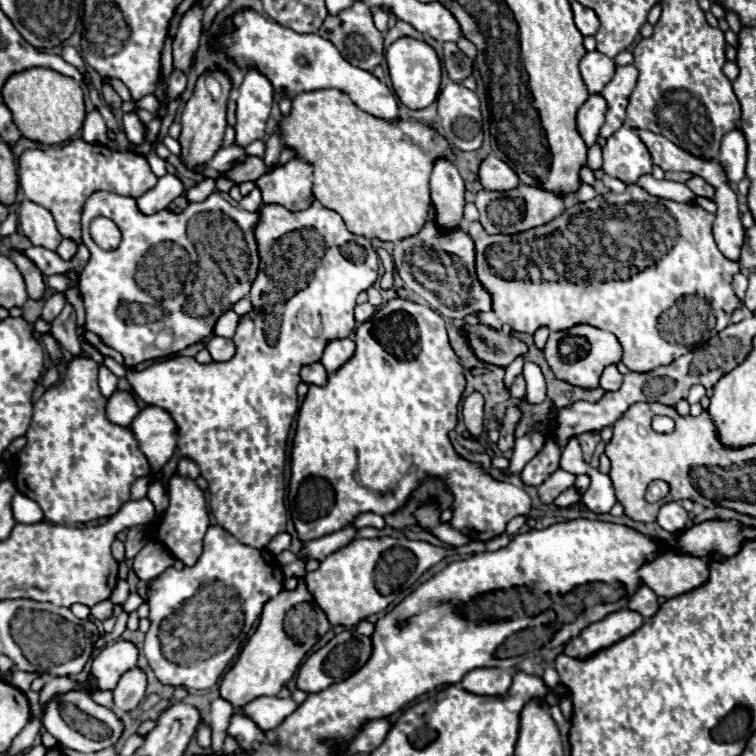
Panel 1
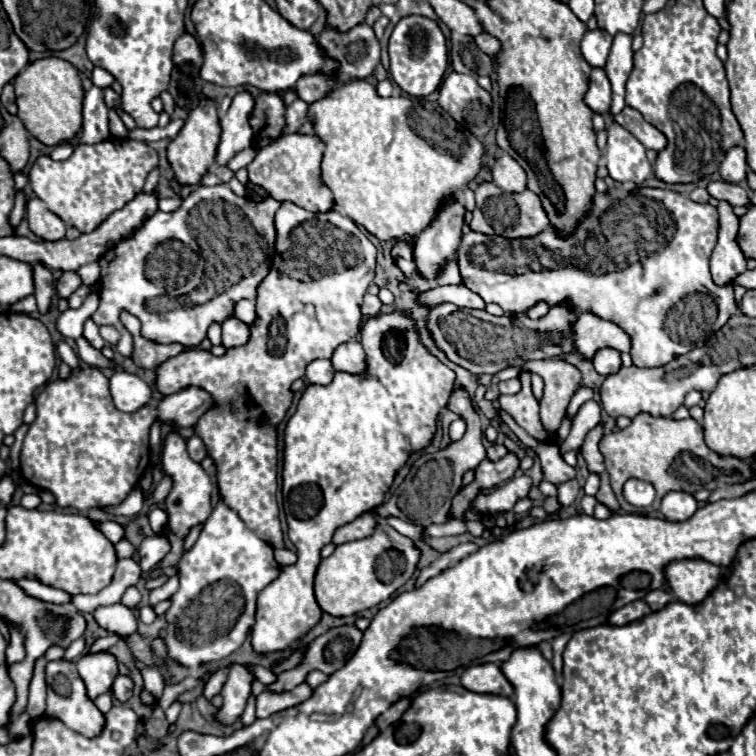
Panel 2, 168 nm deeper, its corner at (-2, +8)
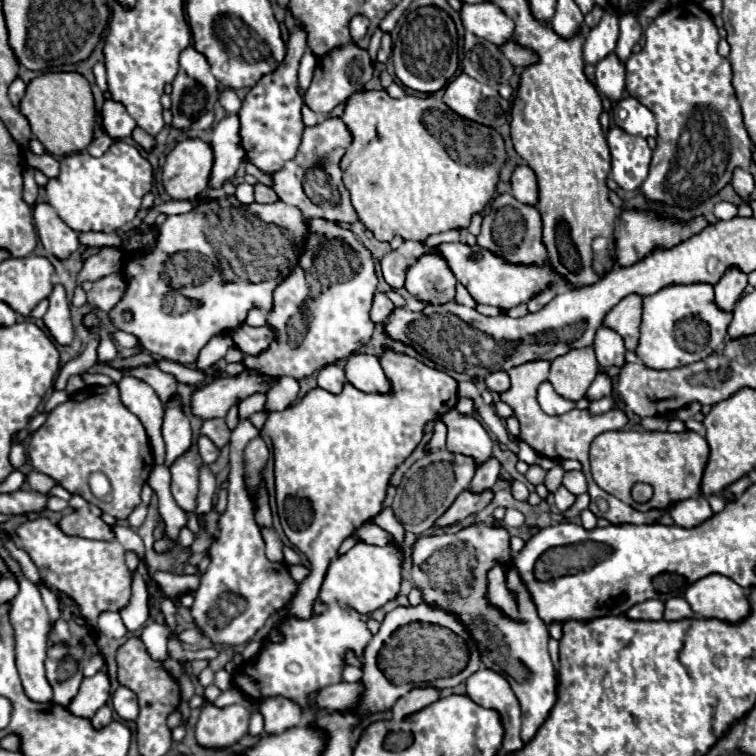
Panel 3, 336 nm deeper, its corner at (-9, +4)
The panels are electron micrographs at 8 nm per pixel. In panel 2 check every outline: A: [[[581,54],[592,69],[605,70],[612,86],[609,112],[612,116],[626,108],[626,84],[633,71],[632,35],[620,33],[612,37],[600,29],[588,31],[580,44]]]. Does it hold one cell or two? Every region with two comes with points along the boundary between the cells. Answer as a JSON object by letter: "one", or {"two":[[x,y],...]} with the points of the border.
{"A":{"two":[[613,37],[608,53],[604,69]]}}

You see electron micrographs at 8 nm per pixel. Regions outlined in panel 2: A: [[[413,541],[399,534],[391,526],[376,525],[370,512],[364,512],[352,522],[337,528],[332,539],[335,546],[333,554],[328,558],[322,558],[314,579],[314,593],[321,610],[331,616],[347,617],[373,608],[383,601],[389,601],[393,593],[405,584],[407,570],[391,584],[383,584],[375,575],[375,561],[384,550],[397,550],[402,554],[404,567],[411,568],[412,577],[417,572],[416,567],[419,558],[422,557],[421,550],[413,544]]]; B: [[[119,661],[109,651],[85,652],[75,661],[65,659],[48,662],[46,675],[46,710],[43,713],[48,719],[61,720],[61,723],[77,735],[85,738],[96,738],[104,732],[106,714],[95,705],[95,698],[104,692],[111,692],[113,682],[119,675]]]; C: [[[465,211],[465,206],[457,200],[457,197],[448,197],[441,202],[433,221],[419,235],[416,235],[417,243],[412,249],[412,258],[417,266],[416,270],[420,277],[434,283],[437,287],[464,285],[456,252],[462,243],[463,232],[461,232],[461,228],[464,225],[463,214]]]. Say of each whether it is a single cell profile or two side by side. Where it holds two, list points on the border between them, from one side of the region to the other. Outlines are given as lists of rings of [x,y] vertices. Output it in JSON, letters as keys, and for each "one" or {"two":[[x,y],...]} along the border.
{"A":{"two":[[376,525],[371,533],[365,537],[345,541],[335,547]]},"B":{"two":[[75,661],[76,672],[84,682],[87,694],[93,701]]},"C":{"two":[[455,256],[451,256],[438,267],[437,273],[431,282]]}}

